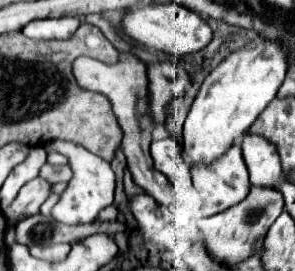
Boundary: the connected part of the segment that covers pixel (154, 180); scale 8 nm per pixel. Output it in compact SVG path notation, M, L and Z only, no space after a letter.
M123 52L121 60L113 66L97 62L97 60L89 60L89 58L79 58L73 64L73 74L75 74L81 88L101 92L111 100L113 112L115 112L115 116L117 116L117 120L123 128L121 150L127 158L127 168L133 176L133 182L139 188L143 188L149 196L153 196L153 200L157 200L157 204L169 206L171 204L171 196L169 196L171 182L165 174L155 170L153 158L149 156L151 130L153 130L155 124L149 118L149 104L147 104L147 66L141 60L137 60L133 54Z

